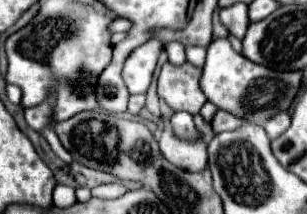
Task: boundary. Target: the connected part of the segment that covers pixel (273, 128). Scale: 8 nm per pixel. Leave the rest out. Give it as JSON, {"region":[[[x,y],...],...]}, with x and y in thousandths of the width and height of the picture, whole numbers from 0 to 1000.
{"region":[[[902,528],[896,547],[883,547],[883,556],[863,575],[863,612],[870,612],[876,650],[902,650],[915,621],[928,621],[935,593],[941,593],[941,575],[948,575],[941,528]]]}

